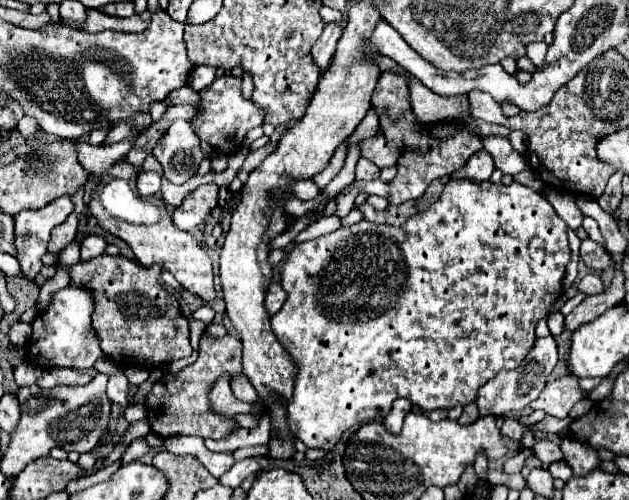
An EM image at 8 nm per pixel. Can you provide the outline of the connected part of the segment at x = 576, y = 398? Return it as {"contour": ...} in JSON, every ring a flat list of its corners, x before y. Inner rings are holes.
{"contour":[[564,374,552,382,546,384,546,388,542,390,542,394,538,396,538,400,530,402,532,410,544,410,550,416,556,418,568,418,570,410,574,404,578,404,580,400,592,400,592,402,602,402,604,398,608,398,612,392,612,382,610,378,604,378,604,382,586,392,578,386,578,378,574,378,574,374]]}

